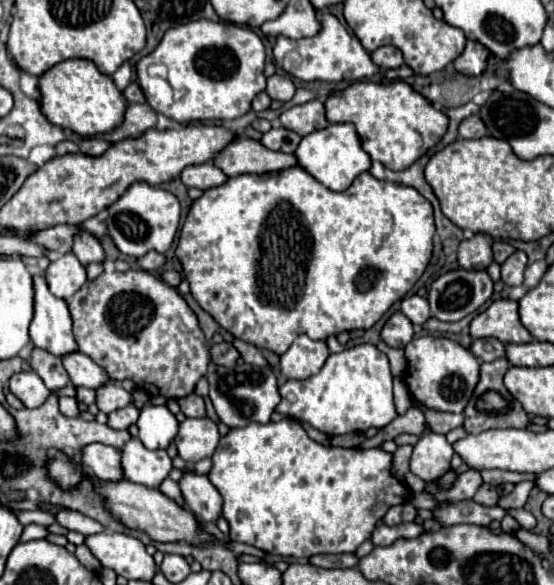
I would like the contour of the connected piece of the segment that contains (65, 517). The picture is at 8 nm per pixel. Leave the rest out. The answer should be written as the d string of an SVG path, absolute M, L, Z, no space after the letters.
M68 508L54 512L54 518L56 518L56 522L58 522L60 526L64 526L64 528L68 530L66 538L68 538L68 542L72 542L74 546L82 544L88 534L96 534L96 532L102 532L102 530L104 530L104 528L102 528L98 522L94 522L92 518L80 514L80 512L68 510Z

